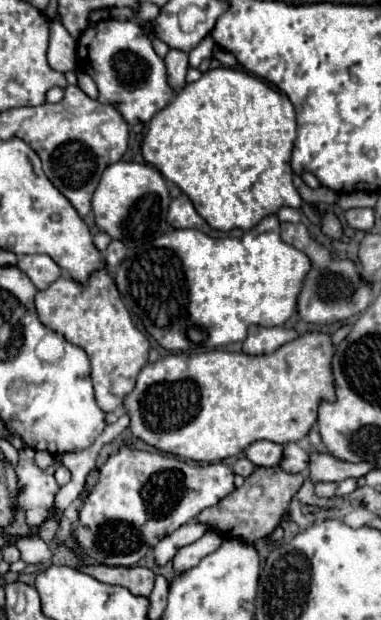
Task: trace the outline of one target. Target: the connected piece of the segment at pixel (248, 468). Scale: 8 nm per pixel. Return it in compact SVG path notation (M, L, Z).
M240 458L240 460L234 464L232 470L234 470L236 474L240 474L240 476L246 478L246 476L250 476L250 472L254 472L254 468L258 468L258 466L252 464L248 458Z

